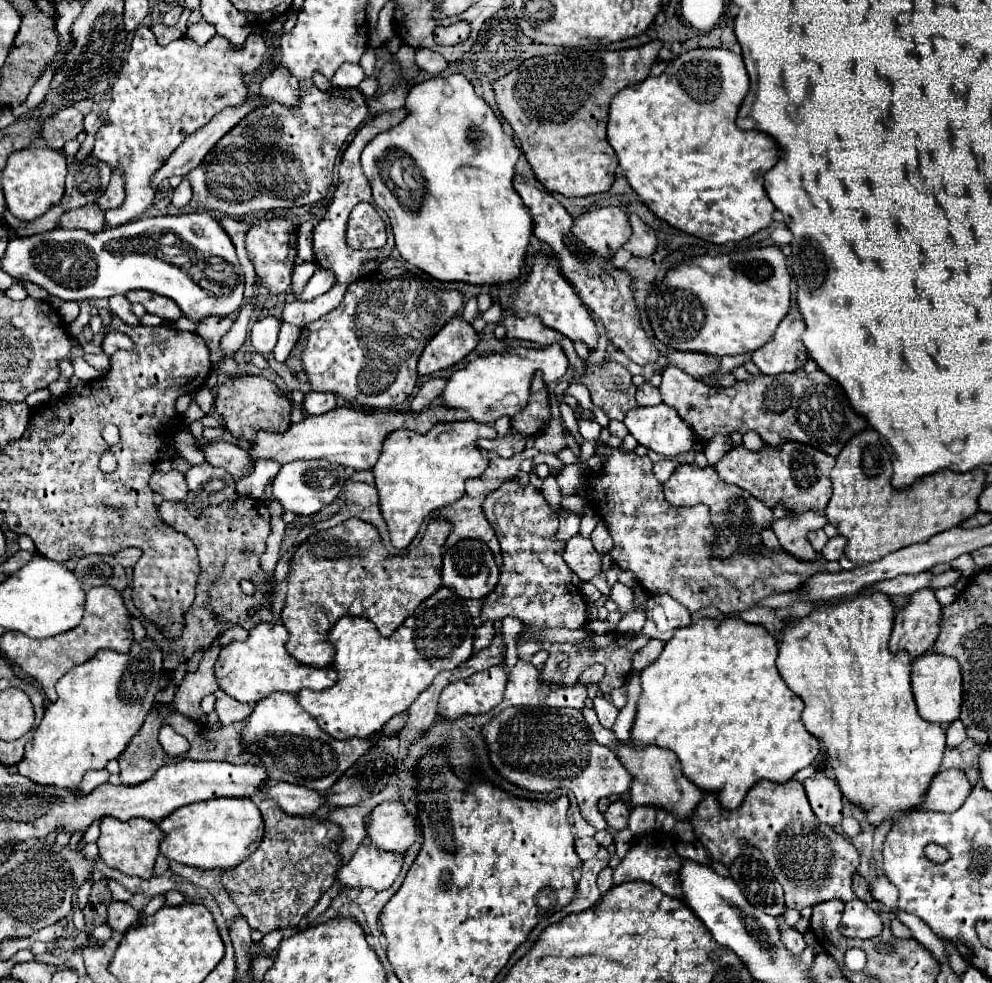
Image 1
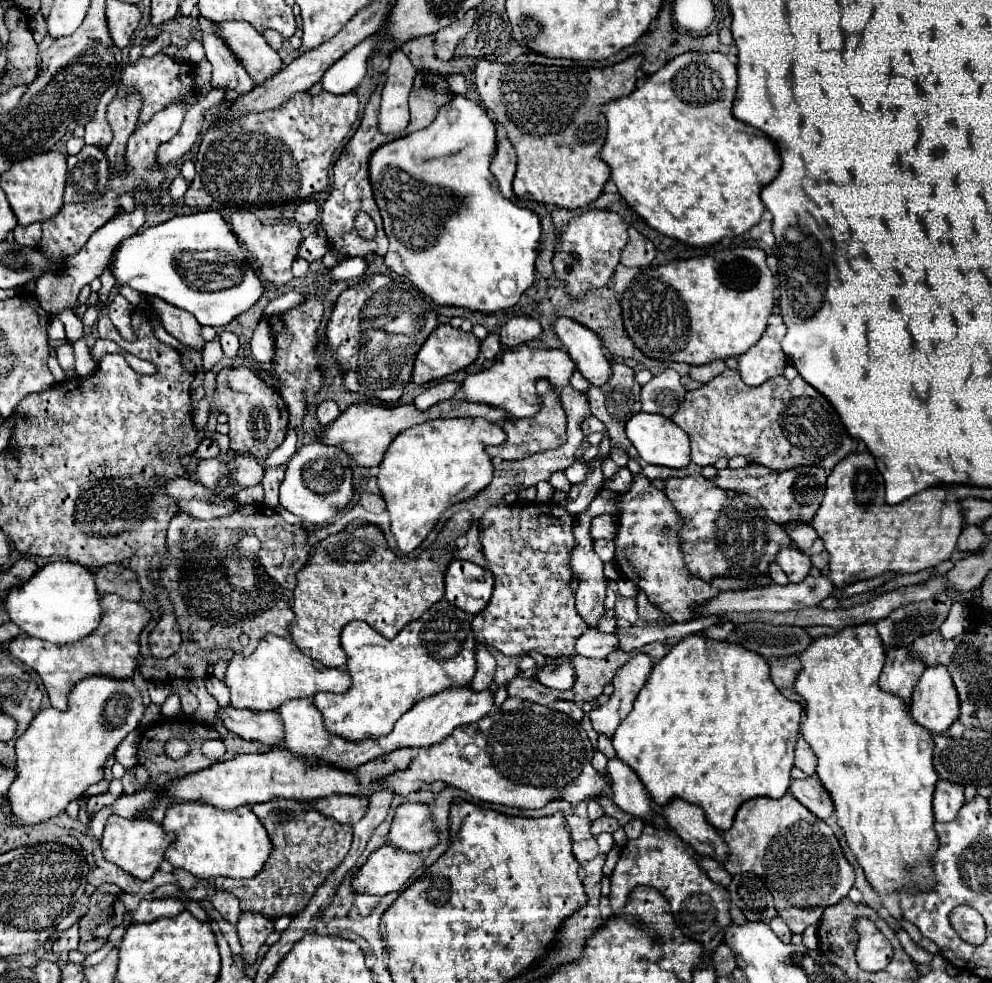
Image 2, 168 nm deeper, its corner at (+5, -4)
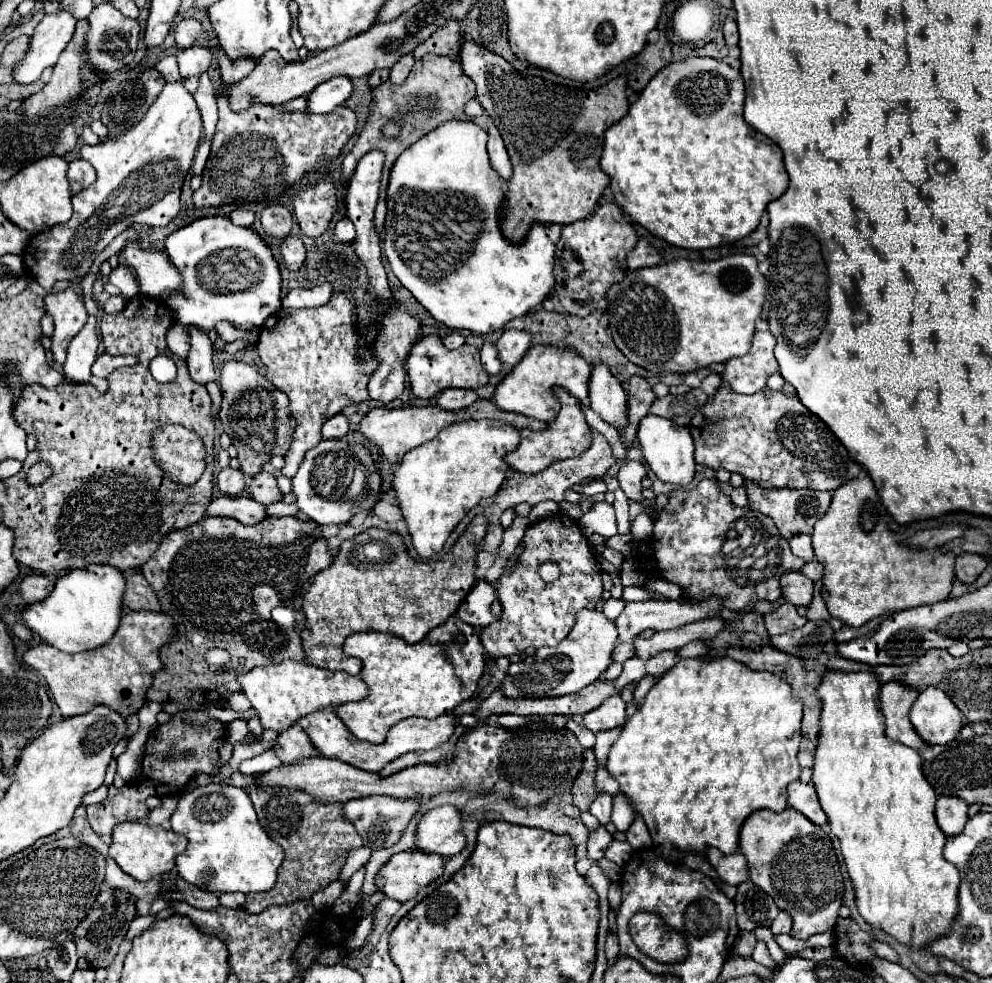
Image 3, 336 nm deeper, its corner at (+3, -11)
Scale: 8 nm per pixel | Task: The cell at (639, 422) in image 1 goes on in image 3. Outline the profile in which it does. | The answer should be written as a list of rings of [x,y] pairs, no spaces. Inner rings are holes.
[[[646,415],[640,425],[638,425],[638,445],[644,453],[644,459],[648,467],[654,471],[654,475],[666,483],[672,485],[688,485],[696,473],[696,463],[694,463],[694,441],[692,435],[688,435],[686,427],[680,427],[664,417],[656,415]]]

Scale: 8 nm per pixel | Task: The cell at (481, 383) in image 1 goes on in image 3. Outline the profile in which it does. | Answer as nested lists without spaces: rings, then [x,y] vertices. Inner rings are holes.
[[[534,345],[522,357],[522,361],[496,385],[492,403],[502,411],[520,413],[526,417],[534,417],[538,421],[552,421],[560,409],[558,397],[552,395],[552,387],[566,389],[572,397],[584,401],[588,399],[588,379],[590,379],[592,365],[584,361],[572,349],[558,349],[552,345]]]

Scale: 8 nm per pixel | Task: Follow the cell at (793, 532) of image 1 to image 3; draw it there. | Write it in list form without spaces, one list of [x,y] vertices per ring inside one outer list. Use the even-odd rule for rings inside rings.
[[[788,571],[782,575],[782,593],[784,597],[792,603],[792,605],[810,605],[812,601],[812,593],[814,593],[814,585],[808,577],[804,577],[804,573],[800,571]]]

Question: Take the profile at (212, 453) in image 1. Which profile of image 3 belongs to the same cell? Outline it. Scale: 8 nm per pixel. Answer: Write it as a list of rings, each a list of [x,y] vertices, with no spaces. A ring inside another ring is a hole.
[[[262,471],[262,473],[258,473],[256,477],[250,479],[248,493],[250,493],[250,497],[254,501],[264,503],[264,505],[274,503],[274,501],[280,501],[280,497],[282,497],[282,493],[278,491],[278,485],[276,485],[274,475],[272,473],[266,473],[266,471]]]

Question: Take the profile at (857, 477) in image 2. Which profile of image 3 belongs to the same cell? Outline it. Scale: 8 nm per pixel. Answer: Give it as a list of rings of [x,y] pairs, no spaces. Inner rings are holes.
[[[868,475],[840,485],[830,509],[812,533],[816,559],[824,565],[824,587],[828,589],[828,611],[846,625],[860,627],[886,611],[902,611],[948,597],[954,579],[956,555],[938,549],[910,549],[896,541],[886,523],[886,509]]]

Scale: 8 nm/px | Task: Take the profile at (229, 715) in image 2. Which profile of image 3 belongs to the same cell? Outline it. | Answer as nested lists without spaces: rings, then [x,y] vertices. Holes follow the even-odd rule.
[[[292,725],[286,731],[278,733],[278,737],[274,739],[272,751],[276,753],[276,757],[282,763],[298,761],[300,757],[314,757],[316,755],[316,751],[312,749],[312,743],[308,741],[308,737],[304,737],[304,733],[298,725]]]

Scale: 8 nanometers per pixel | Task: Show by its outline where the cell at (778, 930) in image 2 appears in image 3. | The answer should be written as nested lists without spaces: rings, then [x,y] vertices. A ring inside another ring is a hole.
[[[780,911],[780,913],[778,913],[778,917],[772,921],[770,929],[772,929],[772,933],[774,933],[774,935],[780,935],[780,933],[790,933],[790,929],[792,929],[792,919],[788,917],[788,913]]]

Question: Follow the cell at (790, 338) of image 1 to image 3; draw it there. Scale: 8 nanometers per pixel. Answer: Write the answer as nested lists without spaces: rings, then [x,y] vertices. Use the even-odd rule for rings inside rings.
[[[758,331],[744,357],[734,357],[724,363],[726,371],[722,373],[722,379],[728,381],[736,393],[758,393],[766,387],[768,377],[778,371],[774,347],[776,337],[770,331]]]

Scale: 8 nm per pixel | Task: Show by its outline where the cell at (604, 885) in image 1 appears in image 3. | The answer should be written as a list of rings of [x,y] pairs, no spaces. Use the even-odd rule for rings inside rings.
[[[608,933],[608,937],[606,937],[606,957],[608,957],[608,961],[614,961],[618,957],[618,953],[620,953],[618,937],[614,933]]]

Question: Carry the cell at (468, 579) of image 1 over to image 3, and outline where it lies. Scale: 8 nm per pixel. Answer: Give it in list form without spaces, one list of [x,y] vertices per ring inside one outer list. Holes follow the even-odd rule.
[[[476,579],[474,587],[468,591],[456,613],[464,623],[474,627],[490,625],[500,619],[500,601],[496,589],[486,579]]]

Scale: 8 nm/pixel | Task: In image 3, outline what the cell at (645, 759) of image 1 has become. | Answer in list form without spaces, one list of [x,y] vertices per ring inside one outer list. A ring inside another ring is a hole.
[[[708,847],[706,849],[706,859],[708,863],[716,869],[718,877],[730,885],[738,885],[740,881],[748,879],[748,871],[746,871],[746,857],[736,851],[730,855],[724,855],[722,851]]]

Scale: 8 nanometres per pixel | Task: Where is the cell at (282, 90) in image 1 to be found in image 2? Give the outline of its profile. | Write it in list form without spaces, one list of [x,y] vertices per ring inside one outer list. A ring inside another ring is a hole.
[[[222,22],[222,26],[214,26],[214,32],[226,40],[226,46],[256,82],[268,80],[282,68],[280,56],[248,22]]]

